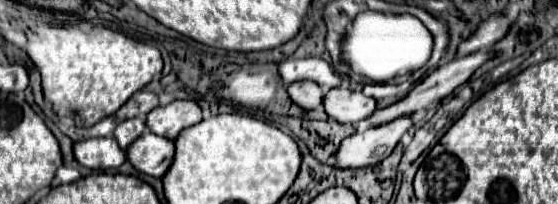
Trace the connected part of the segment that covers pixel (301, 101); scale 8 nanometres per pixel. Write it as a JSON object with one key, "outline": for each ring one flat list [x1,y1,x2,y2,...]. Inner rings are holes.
{"outline":[[301,81,301,83,291,83,287,87,289,97,293,103,297,103,301,109,317,109,323,103,323,91,317,83,313,81]]}

